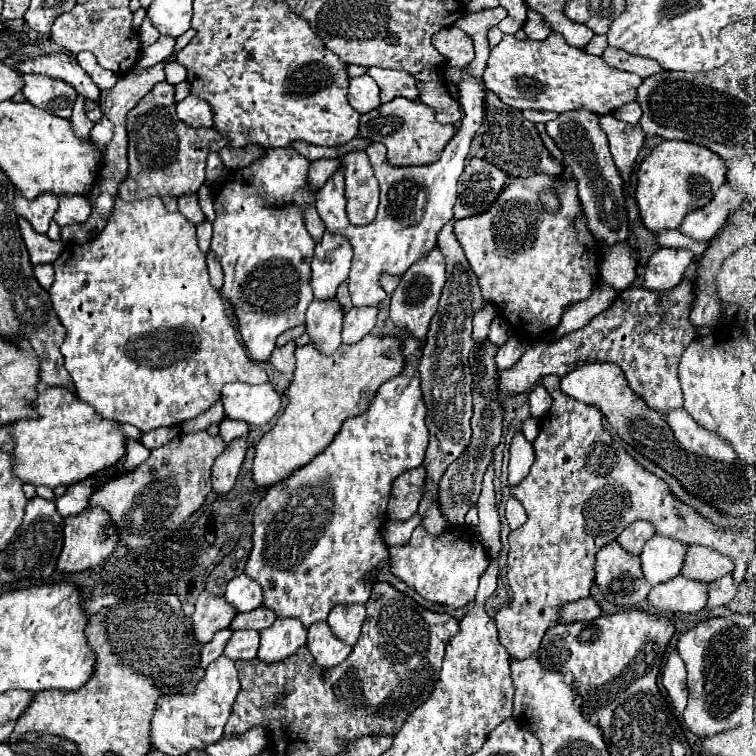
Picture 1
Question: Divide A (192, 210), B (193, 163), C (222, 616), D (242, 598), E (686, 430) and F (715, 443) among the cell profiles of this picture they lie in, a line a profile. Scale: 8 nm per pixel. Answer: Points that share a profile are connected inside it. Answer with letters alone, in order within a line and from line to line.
A
B
C
D
E F

